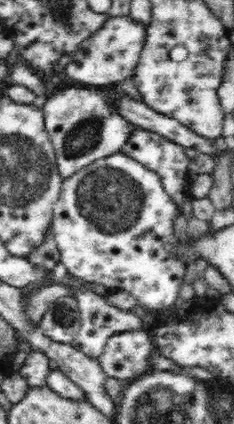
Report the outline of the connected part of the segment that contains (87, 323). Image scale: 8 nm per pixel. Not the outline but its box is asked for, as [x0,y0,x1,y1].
[62,274,142,359]

